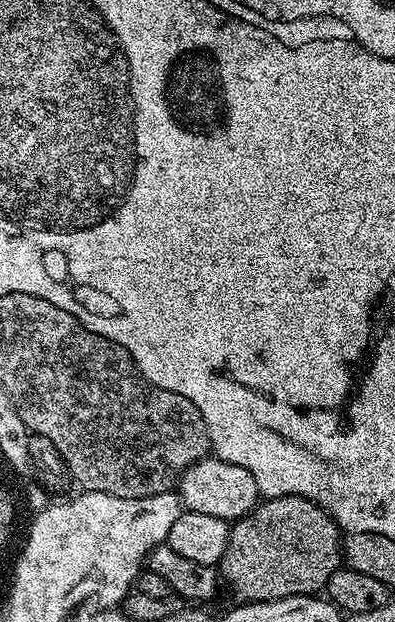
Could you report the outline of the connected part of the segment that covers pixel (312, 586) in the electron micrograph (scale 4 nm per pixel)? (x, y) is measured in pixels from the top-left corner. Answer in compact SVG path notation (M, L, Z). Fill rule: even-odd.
M296 495L271 497L254 506L244 517L238 518L230 527L228 547L220 562L220 577L230 584L234 601L279 601L285 597L318 595L325 590L328 579L336 570L343 568L342 539L344 533L338 524L316 503Z

